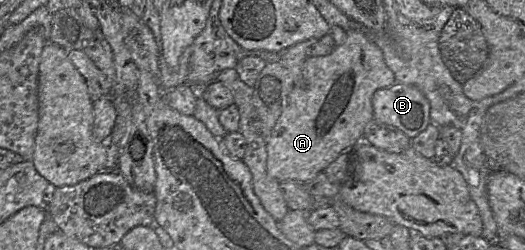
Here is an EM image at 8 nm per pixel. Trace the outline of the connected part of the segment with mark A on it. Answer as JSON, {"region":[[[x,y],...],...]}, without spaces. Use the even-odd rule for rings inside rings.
{"region":[[[351,27],[343,44],[334,47],[326,56],[309,57],[304,63],[301,78],[290,92],[287,105],[267,141],[267,174],[280,183],[289,180],[308,183],[313,180],[341,154],[363,140],[365,128],[373,119],[373,95],[379,89],[396,83],[382,49],[365,32]]]}

